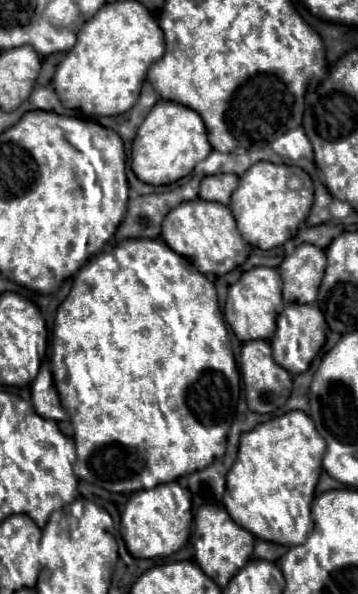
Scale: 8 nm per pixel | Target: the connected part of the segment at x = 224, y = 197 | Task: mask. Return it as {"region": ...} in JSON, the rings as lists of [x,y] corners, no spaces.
{"region":[[[221,173],[221,175],[207,175],[201,181],[199,197],[205,201],[217,201],[227,205],[231,199],[231,193],[237,189],[237,175],[233,173]]]}

